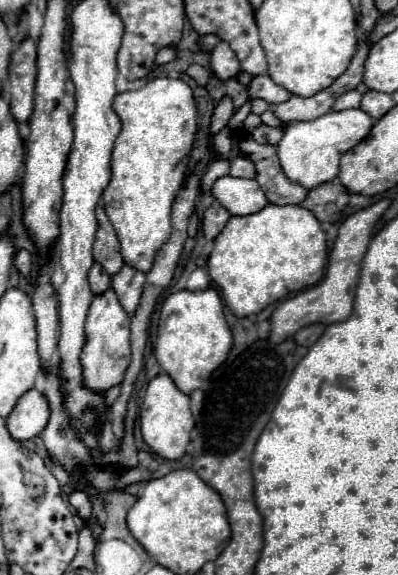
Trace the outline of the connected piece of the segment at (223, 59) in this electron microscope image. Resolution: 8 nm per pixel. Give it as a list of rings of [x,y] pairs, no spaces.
[[[221,41],[211,51],[211,69],[219,79],[231,79],[239,73],[239,61],[227,41]]]

